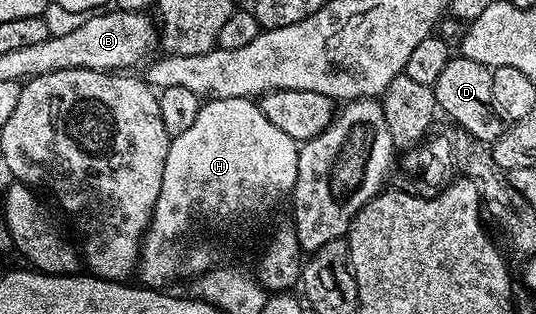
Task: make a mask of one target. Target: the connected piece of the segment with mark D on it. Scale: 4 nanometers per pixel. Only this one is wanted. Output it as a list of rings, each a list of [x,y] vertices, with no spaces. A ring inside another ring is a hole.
[[[462,55],[452,56],[434,83],[435,103],[447,117],[456,121],[462,132],[479,141],[494,143],[505,132],[505,122],[493,111],[493,79],[491,69]]]

